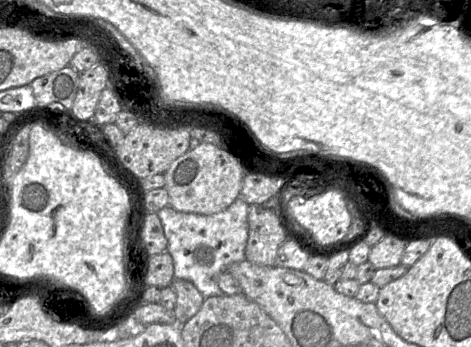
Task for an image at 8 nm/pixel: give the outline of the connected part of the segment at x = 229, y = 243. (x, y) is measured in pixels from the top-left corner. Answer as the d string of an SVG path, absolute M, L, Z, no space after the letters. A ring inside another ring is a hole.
M240 196L225 210L210 215L180 212L170 205L159 210L157 215L167 239L166 251L173 259L174 279L190 281L204 298L223 295L217 284L218 275L226 271L231 264L245 260L245 247L248 239L248 211L249 204Z

